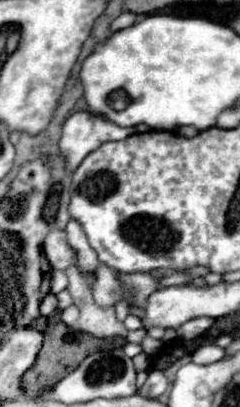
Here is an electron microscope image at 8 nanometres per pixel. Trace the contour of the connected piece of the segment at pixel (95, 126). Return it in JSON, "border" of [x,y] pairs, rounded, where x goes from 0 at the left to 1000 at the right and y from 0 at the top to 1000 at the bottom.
{"border":[[[308,275],[275,295],[258,339],[242,349],[242,364],[275,393],[275,418],[308,423],[308,413],[325,413],[325,403],[417,354],[450,344],[517,344],[558,324],[567,314],[508,314],[375,275]]]}

